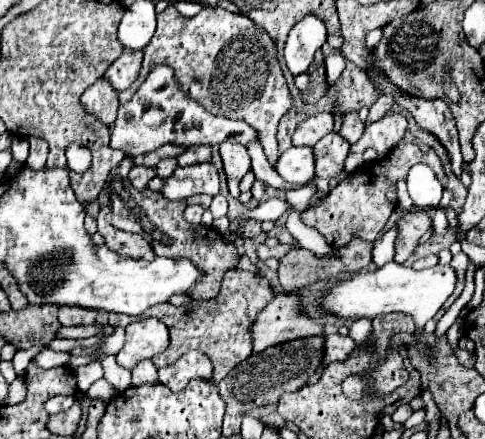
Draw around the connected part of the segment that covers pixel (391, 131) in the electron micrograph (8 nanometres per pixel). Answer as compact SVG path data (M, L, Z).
M388 113L380 121L368 125L360 141L350 147L350 153L344 163L346 171L352 173L362 165L362 153L368 147L374 147L378 155L388 155L402 141L406 129L408 129L408 119L402 113Z

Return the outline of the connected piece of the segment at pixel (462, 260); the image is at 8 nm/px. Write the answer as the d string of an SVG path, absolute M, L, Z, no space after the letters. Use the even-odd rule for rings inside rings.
M458 253L458 255L454 255L452 257L452 263L450 263L454 269L456 269L457 274L457 284L453 294L448 298L448 300L442 306L444 311L447 311L449 307L454 303L454 301L459 297L462 293L465 286L465 272L466 265L468 265L468 257L466 257L466 253Z

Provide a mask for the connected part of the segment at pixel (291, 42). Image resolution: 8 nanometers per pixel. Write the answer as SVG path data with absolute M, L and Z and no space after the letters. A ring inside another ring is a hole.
M306 15L296 23L286 39L284 59L292 75L304 73L314 61L314 53L326 43L326 25L316 15Z

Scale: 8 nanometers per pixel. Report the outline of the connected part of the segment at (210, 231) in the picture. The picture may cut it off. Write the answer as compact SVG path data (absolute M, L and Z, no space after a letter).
M126 157L118 167L114 167L108 173L106 191L110 193L110 201L112 201L110 223L116 229L140 233L146 241L152 241L154 253L160 255L160 257L188 257L192 263L202 265L206 277L204 277L204 281L200 281L200 285L190 295L194 299L216 297L226 271L238 265L236 247L228 245L214 227L192 225L192 223L184 221L184 217L182 217L184 201L168 201L158 191L150 191L150 189L138 191L136 187L132 187L130 181L128 181L130 167L132 167L132 161Z

